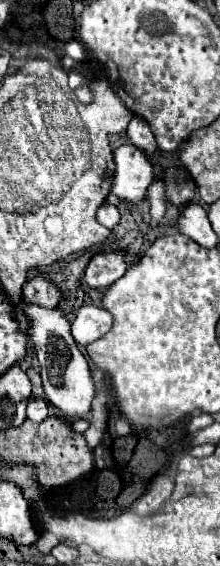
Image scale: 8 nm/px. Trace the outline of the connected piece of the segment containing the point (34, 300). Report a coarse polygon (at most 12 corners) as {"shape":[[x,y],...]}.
{"shape":[[43,277],[23,285],[25,305],[55,309],[61,293]]}

